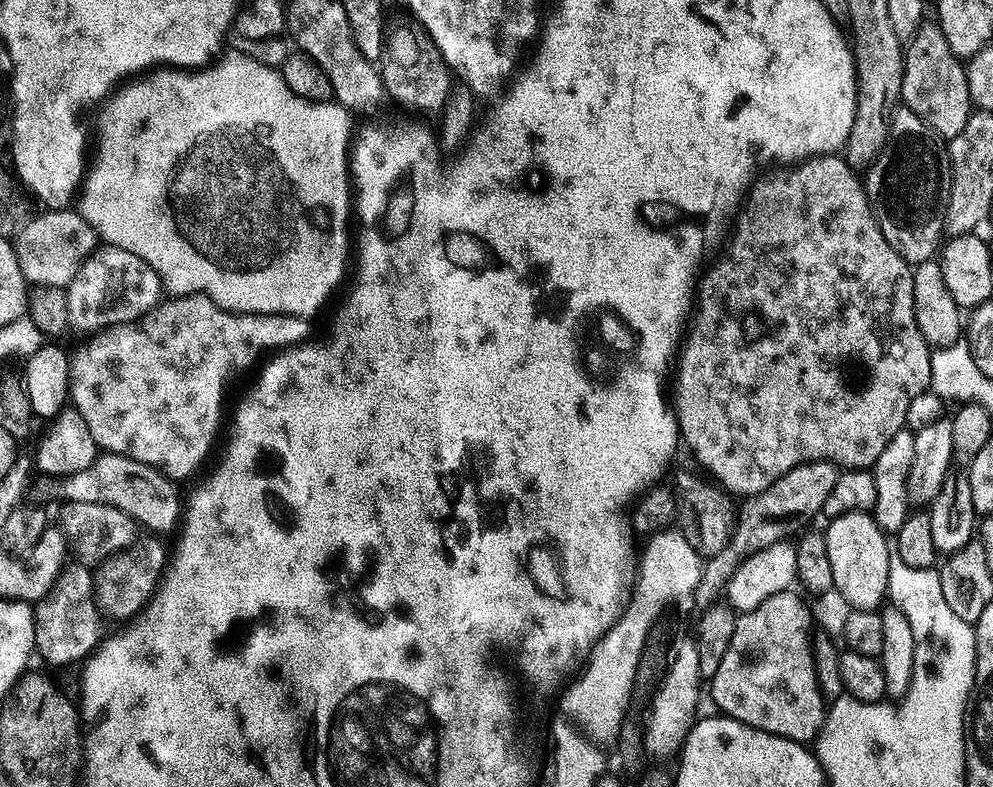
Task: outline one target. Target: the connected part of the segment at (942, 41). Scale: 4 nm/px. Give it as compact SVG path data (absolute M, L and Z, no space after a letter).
M921 23L916 35L911 37L904 54L904 73L898 96L903 107L909 108L933 128L937 136L951 138L964 129L974 105L968 89L968 73L961 57L954 54L952 41L944 35L939 23Z

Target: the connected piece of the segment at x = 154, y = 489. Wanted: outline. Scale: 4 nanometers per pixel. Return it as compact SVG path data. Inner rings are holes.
M101 451L94 458L94 462L90 462L86 470L78 470L78 474L36 479L30 484L30 496L32 494L36 499L33 501L60 500L59 502L70 504L94 502L114 506L122 510L122 514L136 521L141 529L151 530L156 534L168 531L171 533L177 527L182 514L181 499L176 498L177 485L156 468L151 468L149 464L143 464L134 458L126 458L122 454Z

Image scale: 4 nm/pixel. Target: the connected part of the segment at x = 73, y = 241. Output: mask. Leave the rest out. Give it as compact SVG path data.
M44 210L41 216L34 216L25 219L14 236L18 266L22 266L22 274L29 285L67 289L82 262L97 248L96 231L76 210Z

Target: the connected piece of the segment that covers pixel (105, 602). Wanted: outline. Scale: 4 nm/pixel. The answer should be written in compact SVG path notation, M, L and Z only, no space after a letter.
M144 534L136 543L123 552L101 560L95 565L92 578L92 592L96 595L96 606L105 617L127 622L136 616L156 592L166 567L166 544L152 534Z

